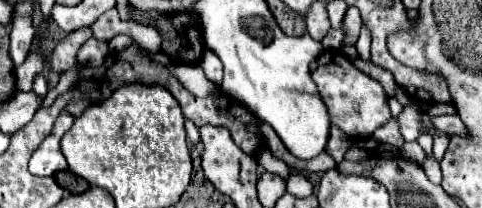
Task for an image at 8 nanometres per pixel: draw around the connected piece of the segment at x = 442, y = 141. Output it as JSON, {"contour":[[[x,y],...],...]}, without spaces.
{"contour":[[[433,136],[433,138],[434,138],[433,156],[438,162],[440,162],[449,145],[450,139],[449,137],[445,136]]]}

